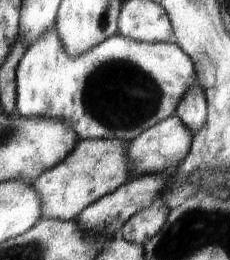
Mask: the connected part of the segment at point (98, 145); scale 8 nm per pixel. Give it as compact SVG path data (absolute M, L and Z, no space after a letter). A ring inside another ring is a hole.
M82 139L78 148L66 161L47 170L34 182L43 196L43 216L51 219L71 221L80 215L93 202L107 194L115 193L121 186L128 184L135 176L135 164L131 155L132 141L126 139Z

